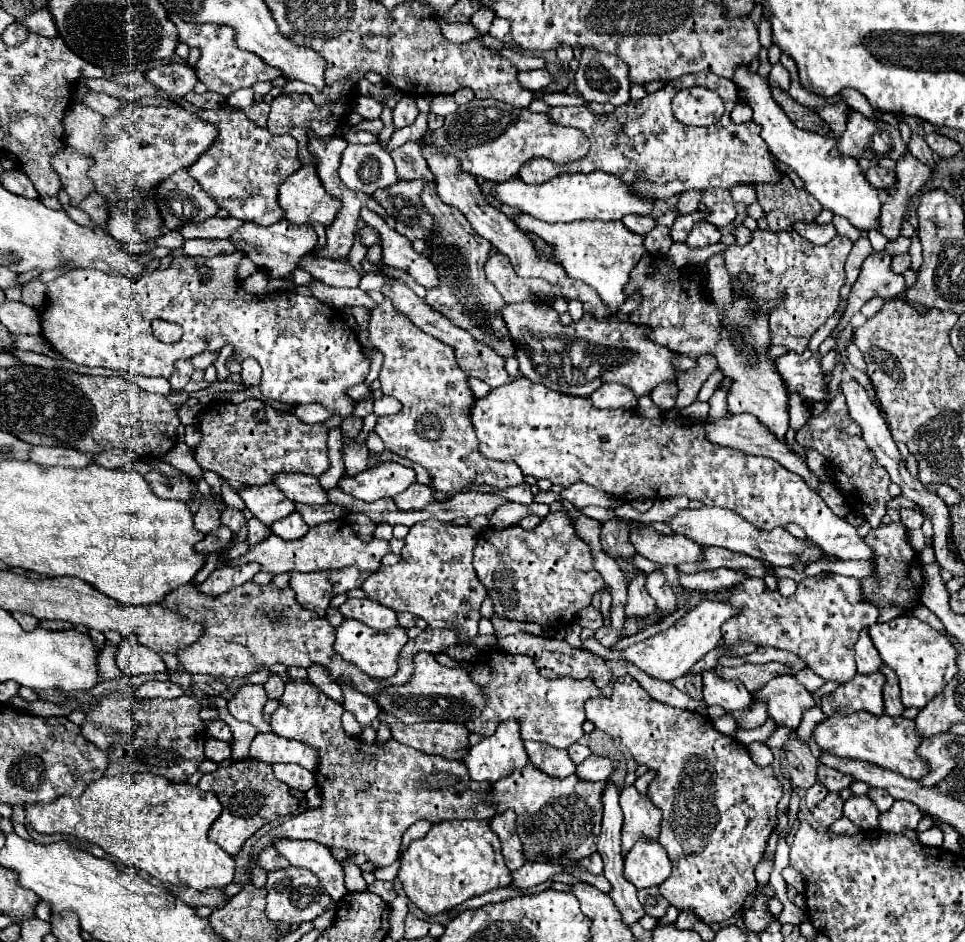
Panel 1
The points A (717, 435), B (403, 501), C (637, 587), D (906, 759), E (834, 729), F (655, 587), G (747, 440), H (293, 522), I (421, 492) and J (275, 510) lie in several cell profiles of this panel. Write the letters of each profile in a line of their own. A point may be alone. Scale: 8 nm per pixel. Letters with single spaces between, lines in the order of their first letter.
A G
B I
C
D E
F
H
J

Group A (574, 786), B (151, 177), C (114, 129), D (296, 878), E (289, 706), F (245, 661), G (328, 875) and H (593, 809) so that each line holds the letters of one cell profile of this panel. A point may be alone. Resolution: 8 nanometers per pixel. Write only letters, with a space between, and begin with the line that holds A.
A H
B C
D
E
F
G

